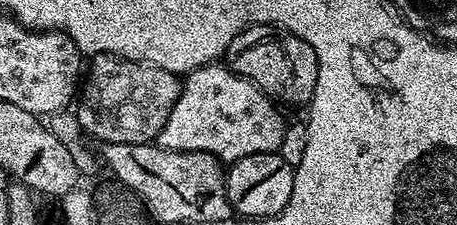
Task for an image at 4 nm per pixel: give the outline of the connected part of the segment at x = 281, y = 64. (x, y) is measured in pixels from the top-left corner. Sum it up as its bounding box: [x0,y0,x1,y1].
[225,25,317,106]

